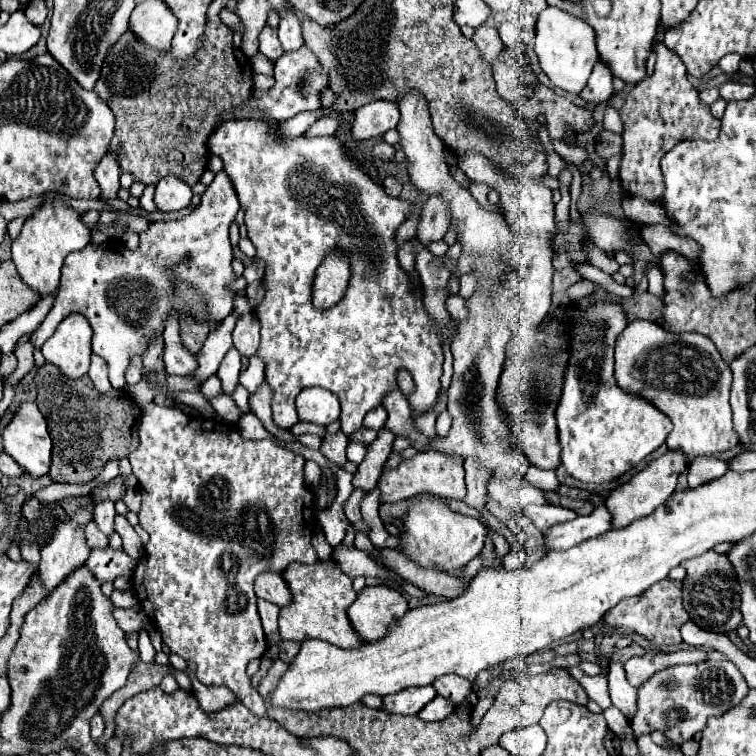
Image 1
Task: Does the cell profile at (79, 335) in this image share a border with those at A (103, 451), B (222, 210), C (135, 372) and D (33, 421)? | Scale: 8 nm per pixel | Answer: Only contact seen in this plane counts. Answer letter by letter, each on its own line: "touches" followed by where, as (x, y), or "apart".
A: touches (65, 373)
B: touches (66, 317)
C: apart
D: apart

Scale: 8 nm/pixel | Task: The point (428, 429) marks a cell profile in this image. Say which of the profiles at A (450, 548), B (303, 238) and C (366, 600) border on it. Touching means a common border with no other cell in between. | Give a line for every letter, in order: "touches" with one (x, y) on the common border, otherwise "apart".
A: apart
B: touches (429, 409)
C: apart

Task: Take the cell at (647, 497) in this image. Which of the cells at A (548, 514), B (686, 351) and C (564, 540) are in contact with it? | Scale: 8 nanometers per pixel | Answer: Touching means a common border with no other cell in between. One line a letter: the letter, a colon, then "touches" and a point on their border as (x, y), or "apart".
A: apart
B: touches (682, 451)
C: touches (611, 514)

